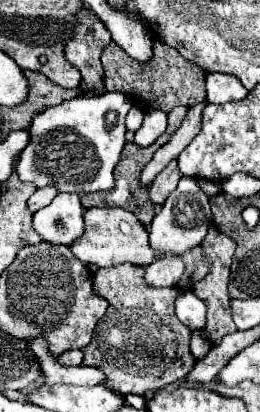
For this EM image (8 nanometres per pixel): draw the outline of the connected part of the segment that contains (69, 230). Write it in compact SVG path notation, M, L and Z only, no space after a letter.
M59 192L49 206L33 214L33 228L49 244L71 246L85 232L79 196Z

